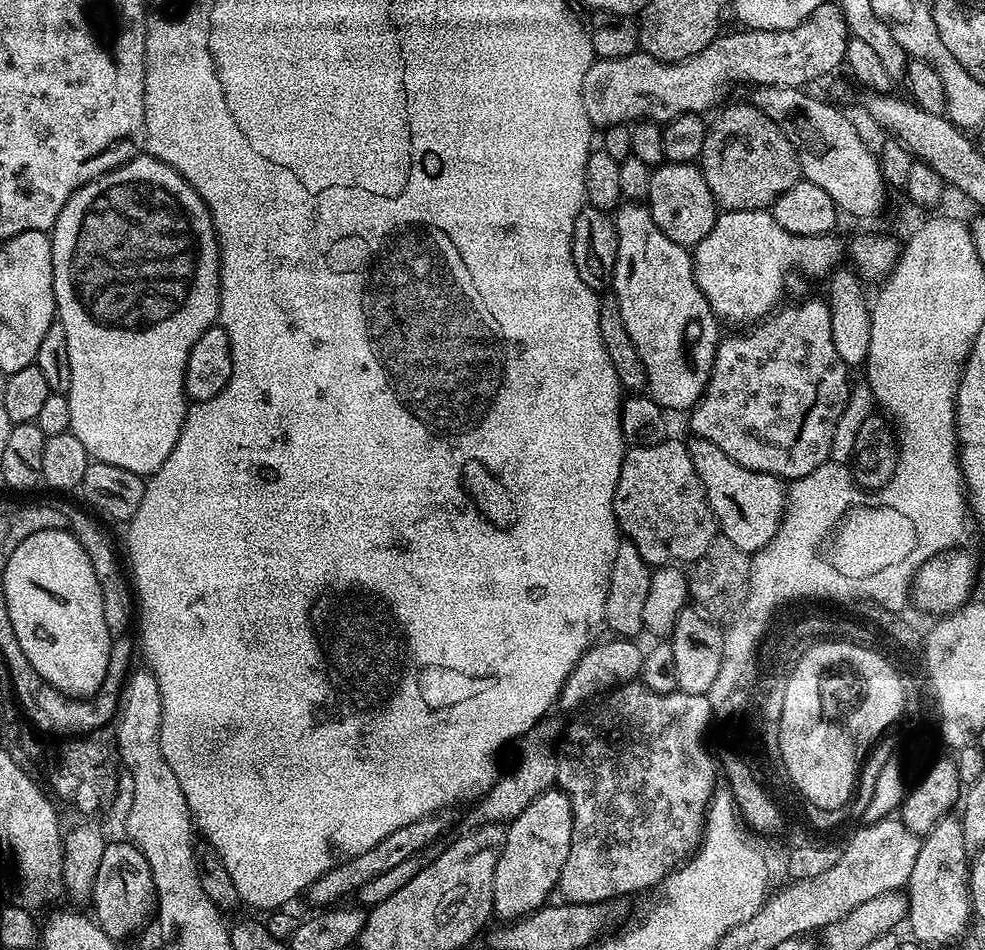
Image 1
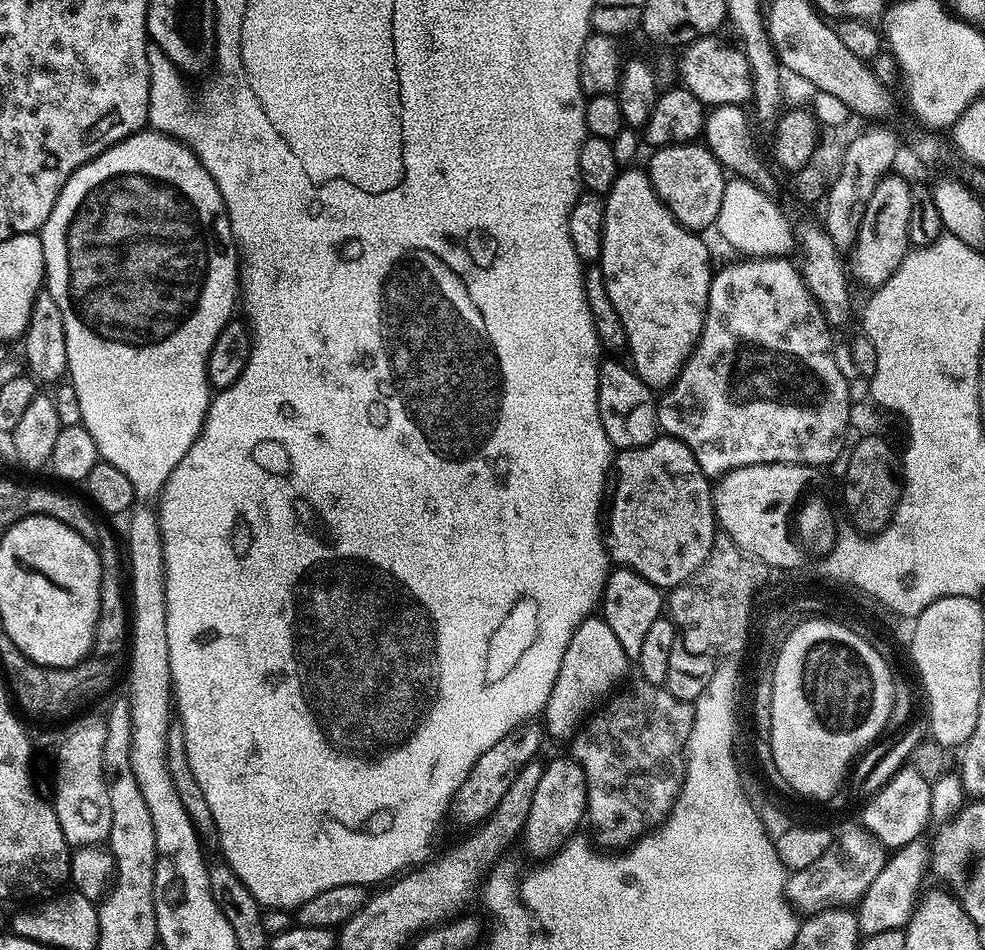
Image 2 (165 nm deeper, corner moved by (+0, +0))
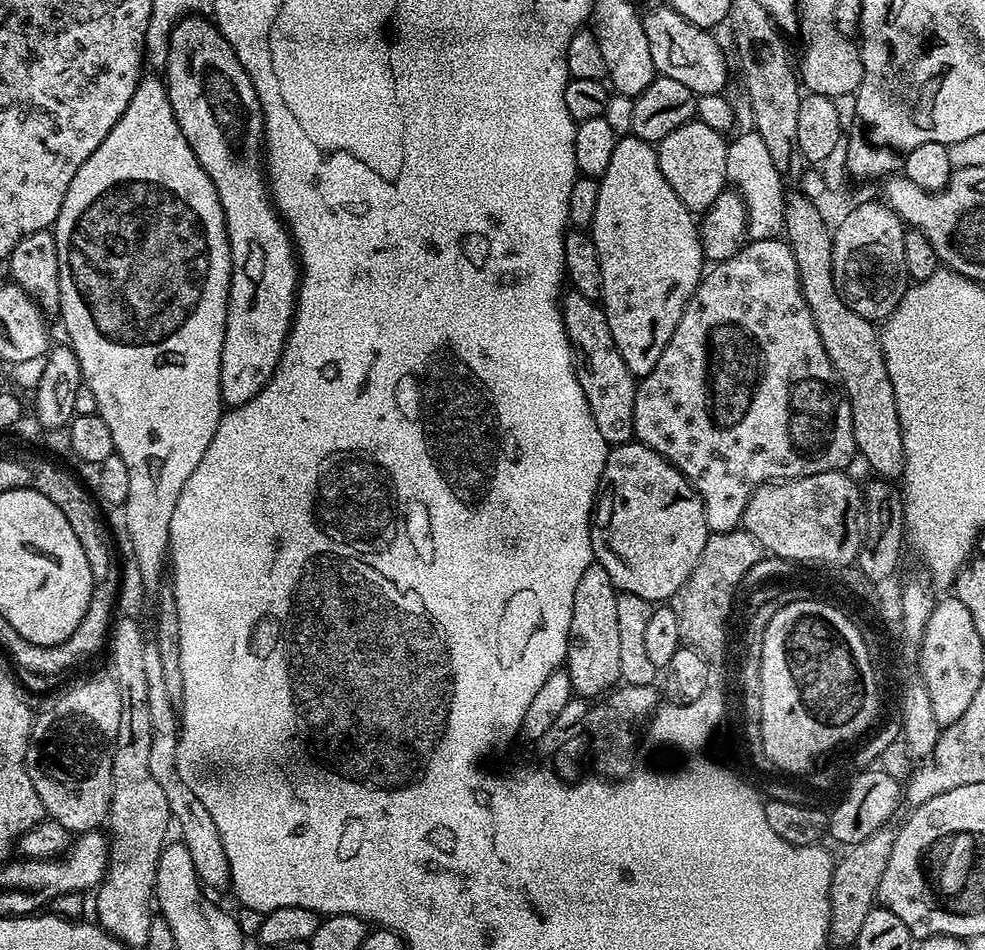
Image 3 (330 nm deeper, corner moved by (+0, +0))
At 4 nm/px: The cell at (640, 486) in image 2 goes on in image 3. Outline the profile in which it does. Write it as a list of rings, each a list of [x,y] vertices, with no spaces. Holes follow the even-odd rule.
[[[629,442],[627,444],[617,444],[611,449],[606,458],[606,466],[600,475],[600,486],[594,501],[594,511],[592,514],[592,554],[595,563],[602,566],[609,575],[609,580],[620,592],[638,594],[638,598],[646,598],[653,602],[671,601],[672,595],[679,590],[682,582],[690,578],[690,570],[694,570],[698,558],[702,558],[702,549],[706,546],[706,538],[709,534],[709,526],[706,522],[706,510],[704,503],[700,501],[700,495],[693,490],[692,483],[680,473],[662,454],[650,450],[645,444],[639,442]]]

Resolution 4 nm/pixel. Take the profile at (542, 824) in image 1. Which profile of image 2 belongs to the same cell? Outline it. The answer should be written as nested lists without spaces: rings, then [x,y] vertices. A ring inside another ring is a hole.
[[[571,754],[556,756],[545,763],[534,803],[530,805],[528,821],[524,824],[523,837],[528,838],[530,847],[547,853],[558,848],[577,831],[580,823],[585,823],[588,810],[588,782],[584,767]]]

